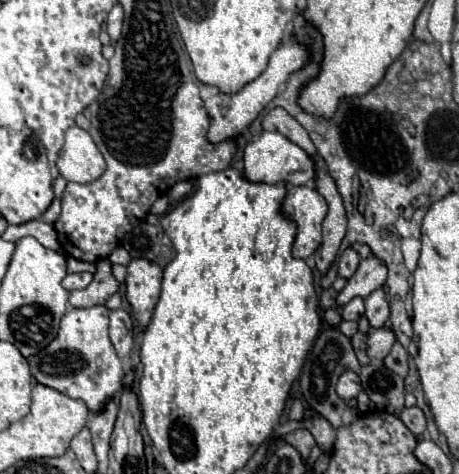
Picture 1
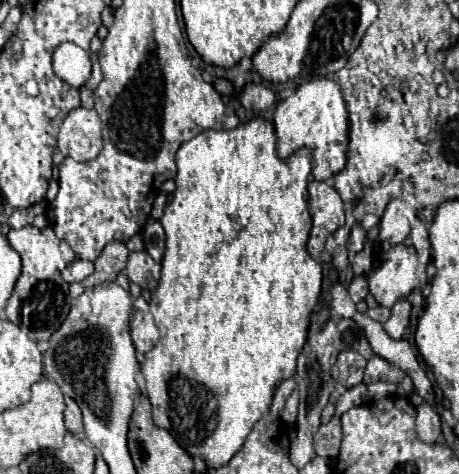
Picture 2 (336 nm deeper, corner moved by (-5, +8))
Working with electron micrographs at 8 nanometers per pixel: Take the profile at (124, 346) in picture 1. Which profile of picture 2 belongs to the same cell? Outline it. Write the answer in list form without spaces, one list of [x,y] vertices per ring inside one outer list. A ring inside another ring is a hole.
[[[141,296],[133,302],[131,336],[133,336],[133,344],[139,354],[145,354],[147,350],[151,350],[155,340],[159,340],[159,330],[155,328],[155,320],[149,312],[149,304]]]

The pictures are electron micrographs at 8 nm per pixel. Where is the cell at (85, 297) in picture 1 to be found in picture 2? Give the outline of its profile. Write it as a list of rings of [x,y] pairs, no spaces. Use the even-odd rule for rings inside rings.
[[[111,242],[107,244],[107,248],[103,248],[103,252],[97,256],[97,260],[93,262],[95,264],[95,272],[83,280],[83,286],[85,288],[93,288],[101,282],[109,282],[109,280],[115,280],[117,274],[125,268],[125,262],[127,262],[127,246],[123,242]]]

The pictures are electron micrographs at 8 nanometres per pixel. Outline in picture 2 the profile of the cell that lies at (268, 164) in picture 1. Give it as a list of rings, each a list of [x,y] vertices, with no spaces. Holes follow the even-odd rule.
[[[319,78],[301,84],[293,96],[279,102],[273,114],[273,128],[277,134],[277,150],[281,158],[289,158],[297,150],[307,148],[313,156],[313,176],[315,180],[329,180],[335,176],[347,160],[347,104],[343,100],[341,88],[329,80]]]

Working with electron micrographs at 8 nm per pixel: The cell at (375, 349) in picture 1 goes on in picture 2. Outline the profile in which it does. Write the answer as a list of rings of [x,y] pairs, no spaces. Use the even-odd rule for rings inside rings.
[[[399,302],[391,308],[391,316],[389,320],[383,324],[383,330],[393,338],[393,340],[399,340],[403,338],[407,326],[409,326],[409,310],[411,310],[411,304],[409,302]]]

